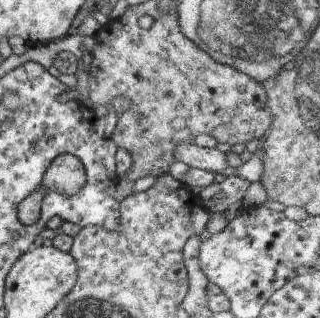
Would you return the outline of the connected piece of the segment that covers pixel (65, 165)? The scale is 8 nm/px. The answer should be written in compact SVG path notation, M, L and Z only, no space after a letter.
M71 154L58 155L46 169L42 184L50 190L74 195L87 181L82 161Z

